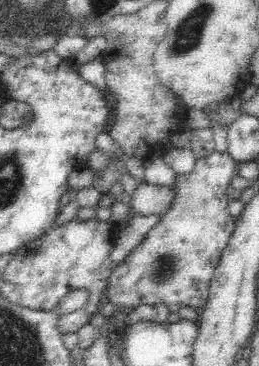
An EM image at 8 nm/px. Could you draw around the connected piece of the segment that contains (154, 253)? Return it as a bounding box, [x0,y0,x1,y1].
[105,152,237,312]

